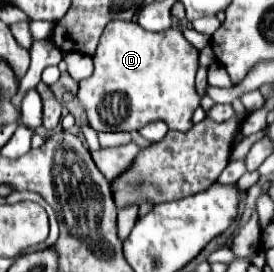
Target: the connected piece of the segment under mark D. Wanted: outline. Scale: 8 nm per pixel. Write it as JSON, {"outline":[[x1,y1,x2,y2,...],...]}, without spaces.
{"outline":[[111,21,101,35,93,57,95,71,79,83,79,101,95,131,139,131,151,121,163,121,169,129,189,131,191,115,201,99,195,91,199,51,179,29,159,33,145,31,135,21]]}

